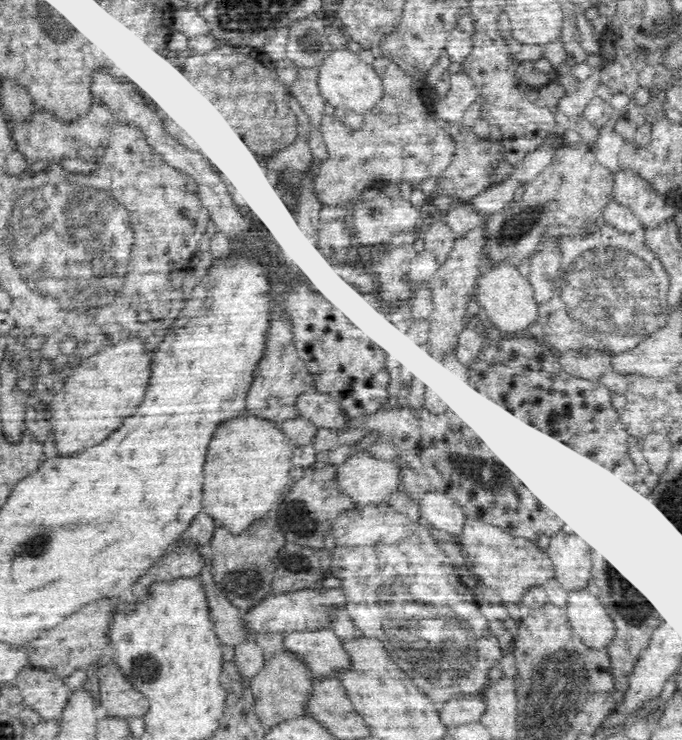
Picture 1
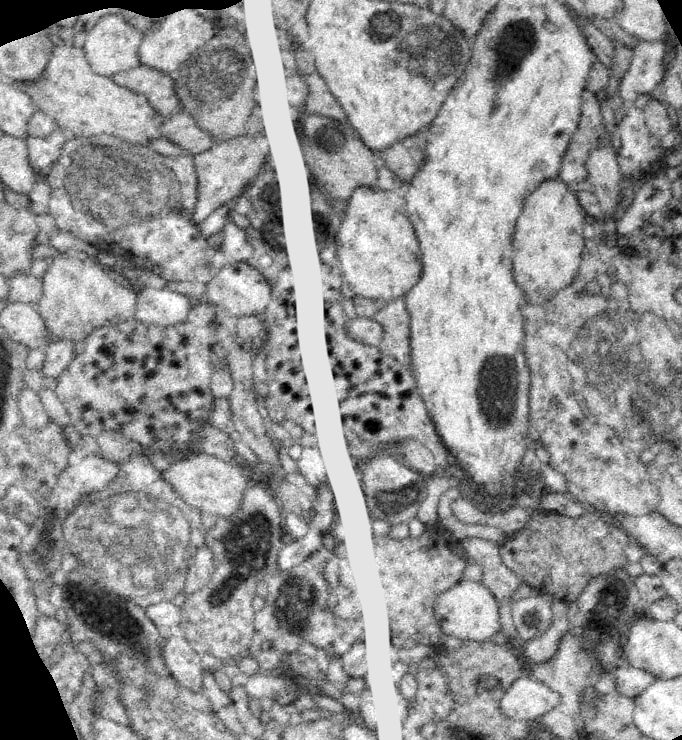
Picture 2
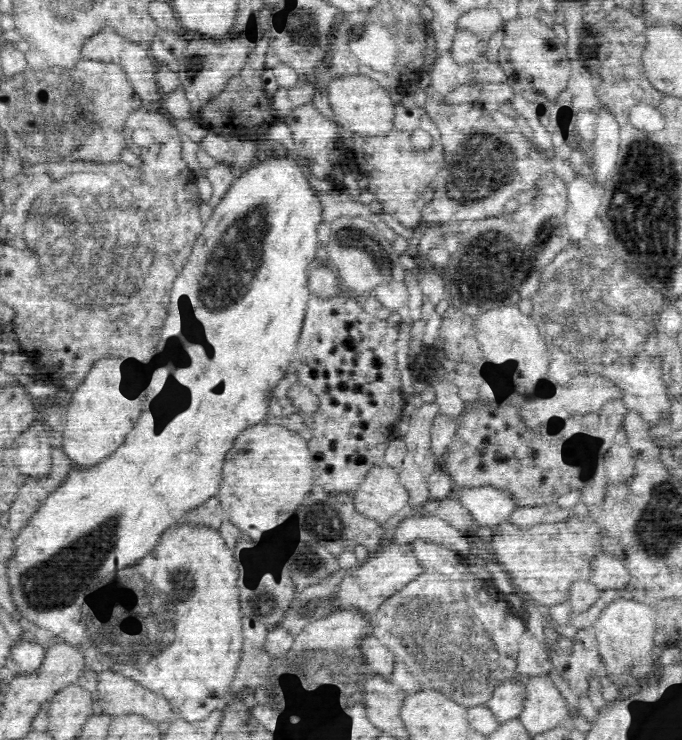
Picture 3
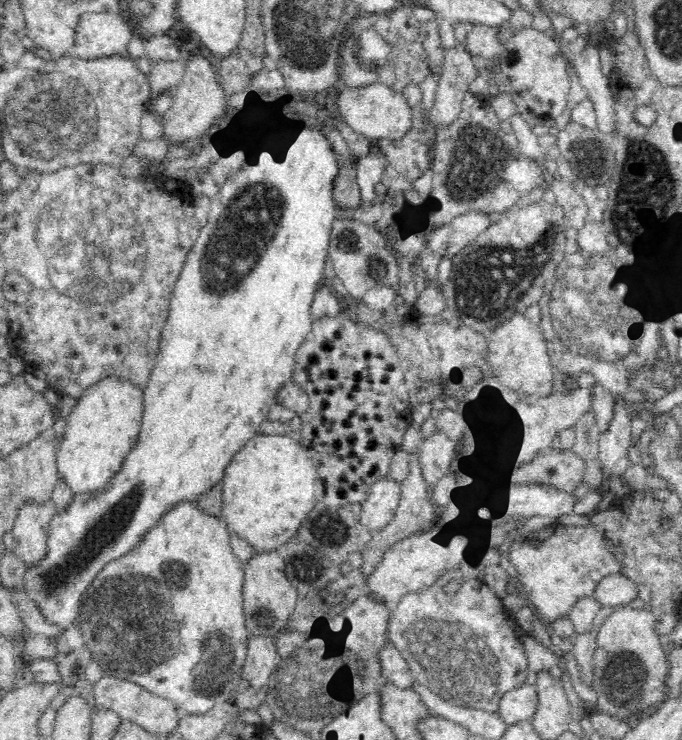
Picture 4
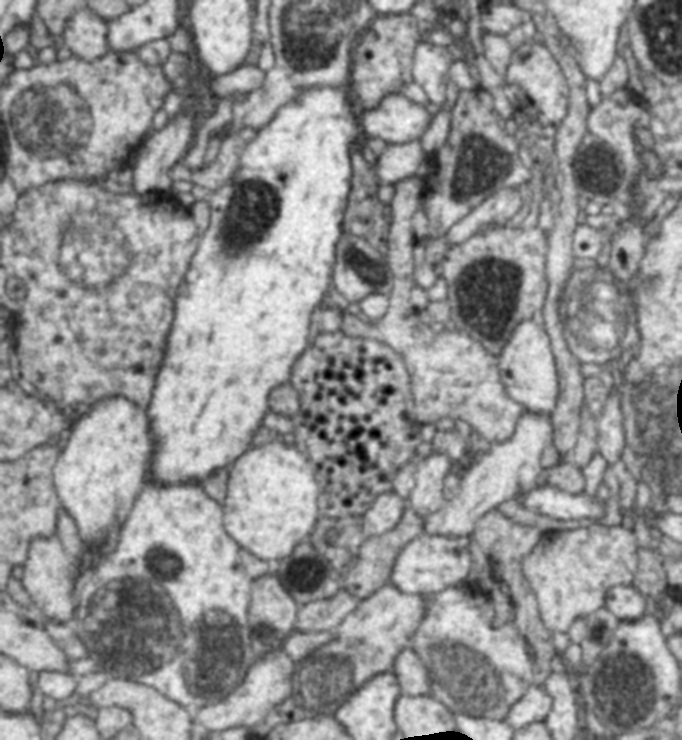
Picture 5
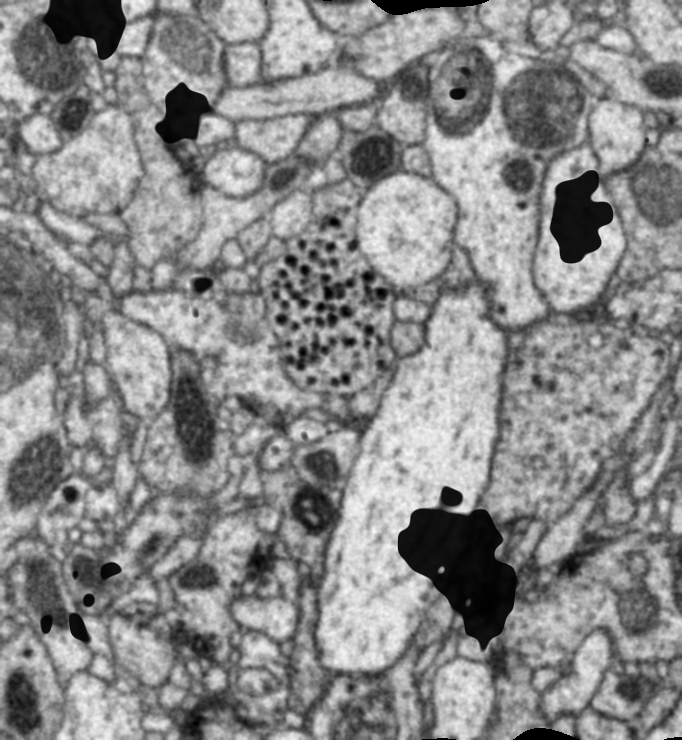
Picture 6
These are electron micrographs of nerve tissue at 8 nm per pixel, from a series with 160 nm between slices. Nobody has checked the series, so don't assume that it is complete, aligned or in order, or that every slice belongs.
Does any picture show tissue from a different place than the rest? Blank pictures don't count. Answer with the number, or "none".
none

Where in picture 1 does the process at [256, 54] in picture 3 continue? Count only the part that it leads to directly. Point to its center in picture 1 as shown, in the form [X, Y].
[236, 88]

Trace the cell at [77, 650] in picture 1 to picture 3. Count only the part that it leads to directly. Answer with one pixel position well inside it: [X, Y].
[64, 664]

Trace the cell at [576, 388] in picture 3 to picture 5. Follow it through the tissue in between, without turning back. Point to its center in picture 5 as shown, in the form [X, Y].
[503, 473]

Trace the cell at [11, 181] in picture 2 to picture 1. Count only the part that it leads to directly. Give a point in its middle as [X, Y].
[499, 714]

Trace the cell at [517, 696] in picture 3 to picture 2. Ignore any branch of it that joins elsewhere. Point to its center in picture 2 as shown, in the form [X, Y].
[44, 151]

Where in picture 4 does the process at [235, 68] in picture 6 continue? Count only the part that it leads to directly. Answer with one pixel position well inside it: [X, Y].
[394, 669]

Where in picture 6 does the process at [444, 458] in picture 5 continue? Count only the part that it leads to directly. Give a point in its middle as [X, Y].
[251, 240]

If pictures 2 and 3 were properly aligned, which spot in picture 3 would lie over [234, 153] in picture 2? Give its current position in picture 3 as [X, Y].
[326, 608]

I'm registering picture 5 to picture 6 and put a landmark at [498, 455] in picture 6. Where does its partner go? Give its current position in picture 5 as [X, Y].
[186, 281]

